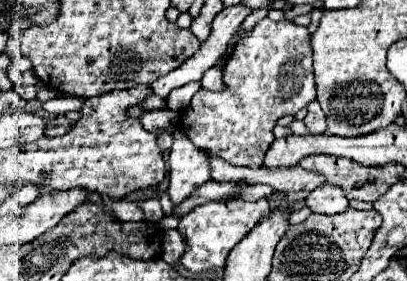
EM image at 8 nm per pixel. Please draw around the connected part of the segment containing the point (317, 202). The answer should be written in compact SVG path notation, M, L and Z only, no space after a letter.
M325 184L325 186L315 188L309 194L309 198L305 200L305 206L311 208L311 212L335 216L335 214L343 214L349 208L349 200L343 194L343 190L339 190L337 186Z

